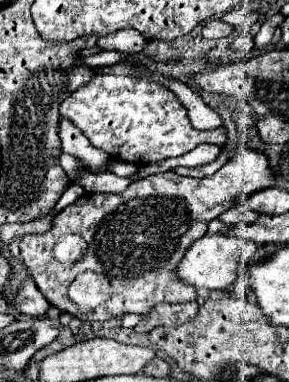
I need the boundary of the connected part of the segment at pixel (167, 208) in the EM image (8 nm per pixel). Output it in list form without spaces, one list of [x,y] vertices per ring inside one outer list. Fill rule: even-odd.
[[[251,148],[241,150],[237,156],[227,160],[227,164],[219,172],[215,172],[213,176],[207,176],[207,178],[183,178],[175,172],[151,174],[151,178],[143,178],[143,180],[133,182],[121,194],[85,194],[85,196],[81,196],[77,202],[63,208],[53,218],[53,224],[45,234],[29,234],[21,240],[21,244],[19,244],[21,258],[23,258],[23,264],[27,266],[29,274],[33,276],[33,280],[43,296],[59,310],[73,314],[77,318],[83,318],[83,320],[109,320],[111,316],[129,314],[129,312],[147,314],[151,308],[155,308],[161,302],[169,302],[169,304],[189,302],[189,300],[197,298],[195,288],[183,286],[183,282],[173,278],[173,270],[181,262],[187,248],[197,238],[205,236],[207,222],[217,218],[221,212],[229,210],[237,202],[237,198],[245,198],[245,194],[251,194],[251,192],[257,192],[257,190],[263,190],[269,186],[273,186],[273,172],[267,164],[267,158],[261,152],[255,152]],[[69,232],[81,234],[87,240],[89,248],[79,262],[61,264],[53,258],[51,250],[53,250],[53,244],[57,242],[57,238],[63,234],[69,234]],[[85,270],[101,272],[113,284],[113,300],[107,300],[105,304],[101,304],[95,310],[85,310],[85,308],[77,306],[75,302],[71,302],[67,296],[69,284],[75,280],[77,274],[81,274]]]

